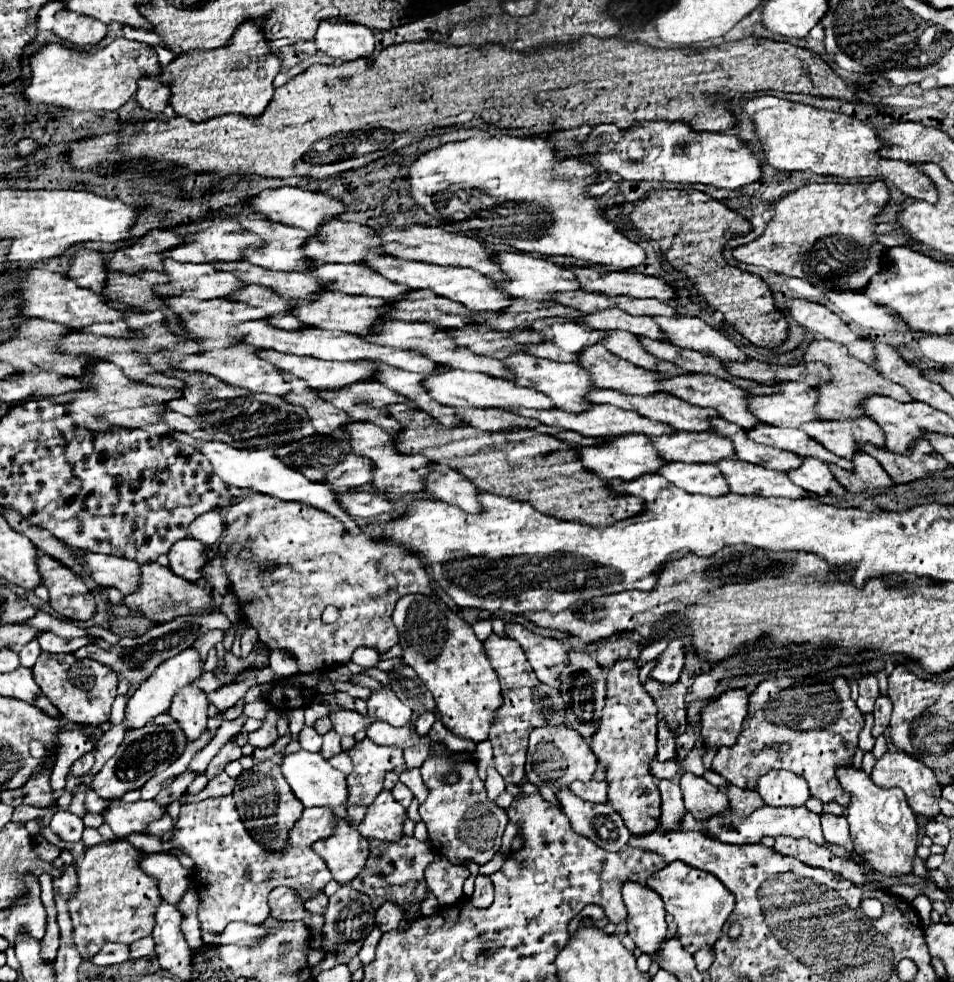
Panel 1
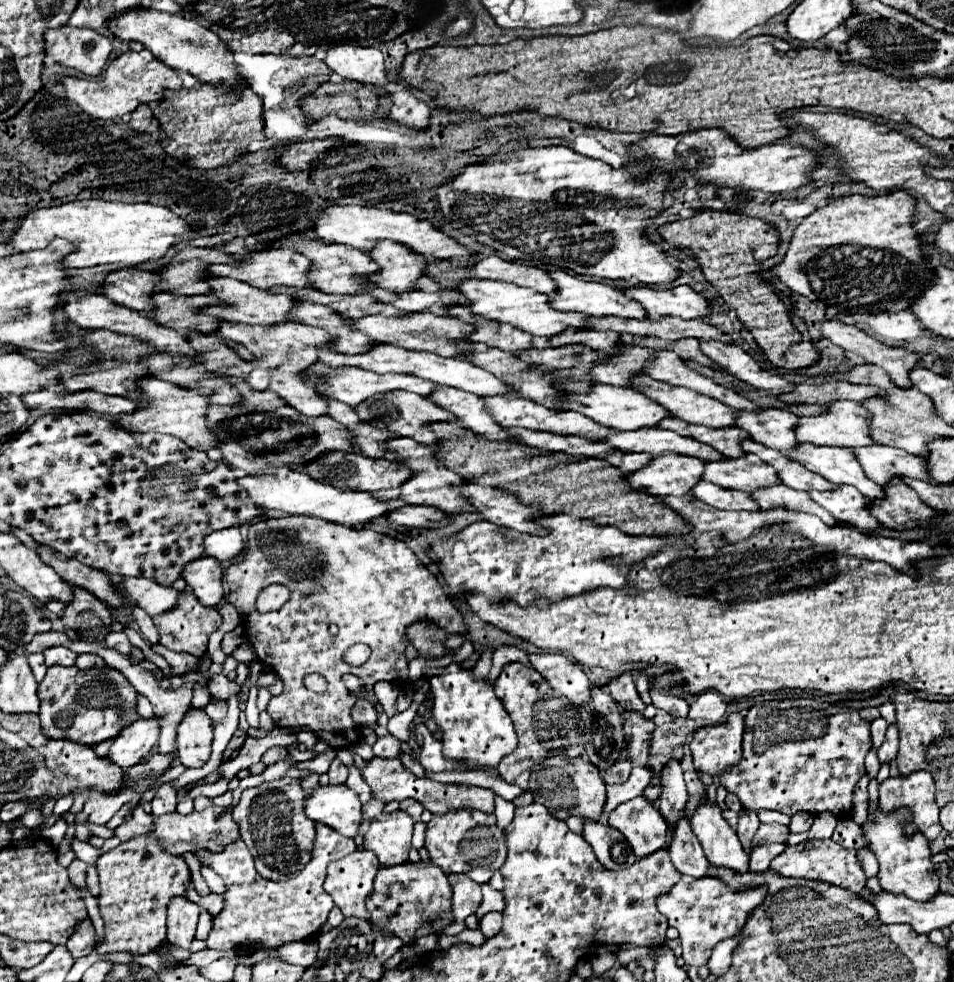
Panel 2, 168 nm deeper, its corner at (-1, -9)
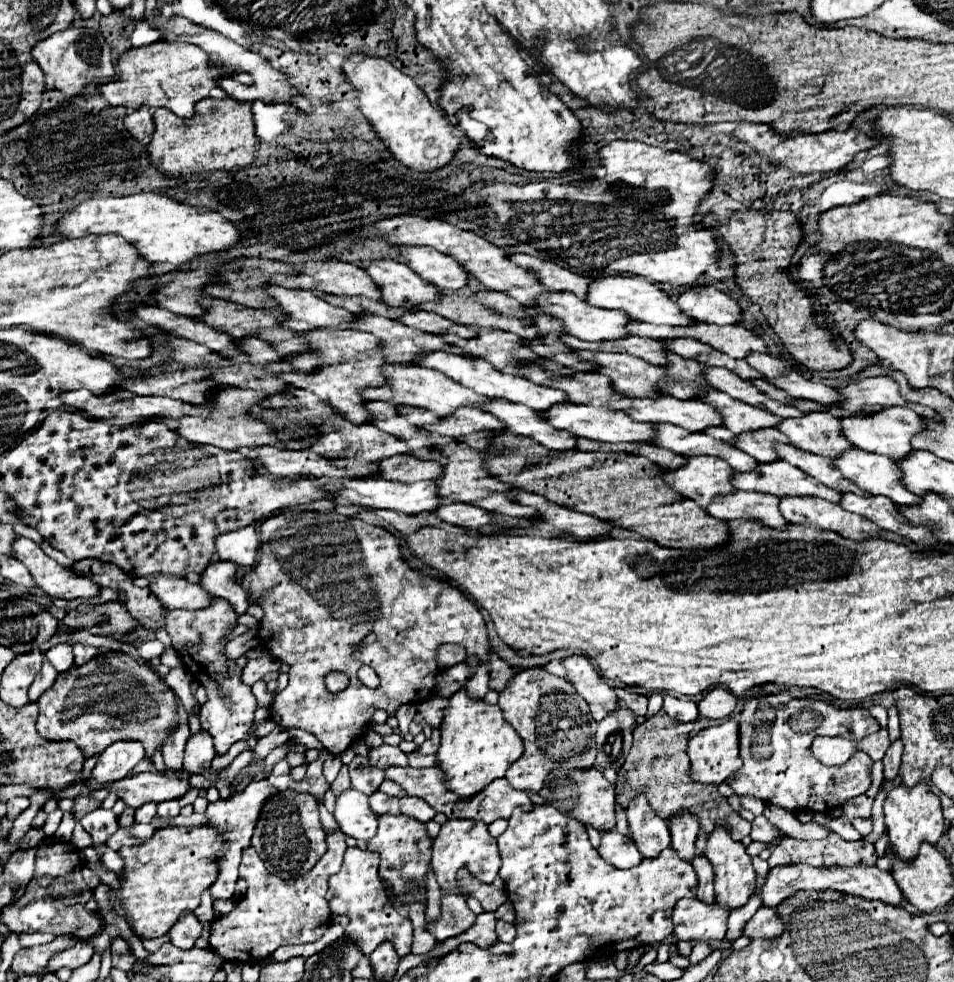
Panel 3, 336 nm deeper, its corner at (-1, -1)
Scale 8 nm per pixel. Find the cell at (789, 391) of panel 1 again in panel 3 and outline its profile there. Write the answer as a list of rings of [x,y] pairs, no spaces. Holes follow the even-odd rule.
[[[882,407],[880,411],[870,413],[870,415],[842,417],[840,423],[842,423],[842,435],[846,435],[846,439],[852,445],[862,447],[864,451],[892,457],[892,459],[898,459],[898,457],[904,457],[906,453],[910,453],[912,435],[922,431],[922,417],[916,415],[914,411],[910,411],[908,407]]]

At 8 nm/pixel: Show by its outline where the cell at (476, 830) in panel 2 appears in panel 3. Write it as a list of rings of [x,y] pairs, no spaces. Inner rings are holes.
[[[448,819],[442,827],[438,837],[432,841],[432,869],[436,873],[440,889],[450,893],[460,893],[456,885],[456,871],[466,867],[472,875],[476,875],[482,883],[492,883],[500,869],[500,853],[496,839],[488,833],[486,823],[478,823],[474,819]]]

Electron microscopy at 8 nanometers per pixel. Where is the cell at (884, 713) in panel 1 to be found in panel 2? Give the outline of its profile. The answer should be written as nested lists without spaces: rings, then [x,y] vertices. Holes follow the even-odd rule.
[[[890,725],[886,731],[886,739],[878,749],[878,759],[880,763],[890,763],[892,759],[896,759],[896,753],[898,753],[898,729],[896,725]]]

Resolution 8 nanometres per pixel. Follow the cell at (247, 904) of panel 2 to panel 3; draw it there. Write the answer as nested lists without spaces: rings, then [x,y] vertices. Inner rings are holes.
[[[342,831],[328,833],[326,843],[328,851],[320,857],[320,861],[306,875],[296,879],[274,877],[272,873],[268,873],[254,847],[246,847],[242,851],[238,873],[248,883],[248,889],[236,903],[234,911],[212,921],[212,951],[228,961],[242,959],[242,953],[244,959],[256,961],[272,955],[284,943],[310,943],[320,939],[330,923],[330,905],[326,901],[328,877],[340,871],[342,857],[348,847],[346,835],[342,835]]]

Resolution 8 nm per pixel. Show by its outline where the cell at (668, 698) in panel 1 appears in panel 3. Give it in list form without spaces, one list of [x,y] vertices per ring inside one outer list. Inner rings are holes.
[[[662,709],[656,715],[652,715],[642,727],[636,725],[632,735],[634,735],[632,749],[630,749],[630,753],[618,773],[618,781],[616,781],[616,793],[618,793],[618,801],[622,807],[626,807],[628,801],[632,797],[636,797],[638,793],[644,793],[651,808],[665,820],[669,820],[680,809],[688,809],[698,815],[700,825],[706,835],[712,831],[716,819],[728,821],[732,833],[738,833],[740,841],[750,833],[750,823],[744,821],[728,805],[726,797],[722,797],[716,791],[716,785],[694,783],[694,779],[690,779],[690,761],[686,755],[686,747],[688,747],[686,743],[692,735],[692,723],[674,721]]]

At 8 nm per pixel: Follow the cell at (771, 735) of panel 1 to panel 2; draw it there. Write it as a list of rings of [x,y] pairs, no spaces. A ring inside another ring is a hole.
[[[826,707],[822,709],[822,715],[826,715],[826,731],[822,731],[822,735],[818,735],[818,739],[778,739],[778,743],[770,743],[770,737],[758,741],[752,739],[752,733],[758,729],[748,729],[748,735],[744,735],[744,755],[742,761],[732,767],[730,771],[724,771],[720,775],[720,783],[728,793],[734,793],[740,803],[744,805],[744,809],[774,809],[786,815],[794,815],[798,811],[806,811],[806,813],[824,813],[830,811],[836,817],[844,815],[852,809],[852,791],[854,785],[860,781],[860,777],[866,773],[864,769],[864,757],[872,747],[870,741],[870,723],[864,721],[858,711],[846,709],[846,707]]]

